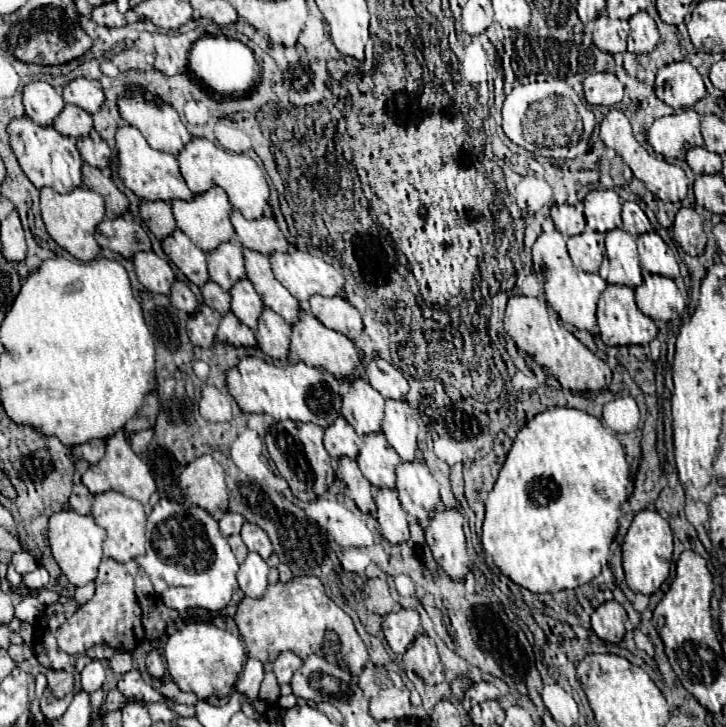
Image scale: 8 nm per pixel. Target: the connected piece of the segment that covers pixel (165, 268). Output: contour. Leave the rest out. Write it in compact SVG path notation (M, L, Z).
M137 252L133 256L135 272L139 282L155 294L169 294L171 284L175 282L175 272L169 262L159 258L155 252Z

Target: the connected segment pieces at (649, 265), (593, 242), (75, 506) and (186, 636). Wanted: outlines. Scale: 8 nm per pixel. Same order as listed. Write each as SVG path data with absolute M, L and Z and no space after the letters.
M647 232L639 236L639 260L643 272L667 278L679 276L679 264L675 260L675 254L657 232Z
M583 232L567 238L571 260L583 272L599 272L605 254L605 236L599 232Z
M81 482L75 484L73 494L69 498L71 510L75 510L77 514L91 514L91 504L93 504L93 494Z
M207 622L187 624L185 628L177 630L173 636L169 636L163 654L173 682L181 690L197 694L197 698L201 700L209 696L227 698L233 692L237 676L247 660L243 642L237 636Z

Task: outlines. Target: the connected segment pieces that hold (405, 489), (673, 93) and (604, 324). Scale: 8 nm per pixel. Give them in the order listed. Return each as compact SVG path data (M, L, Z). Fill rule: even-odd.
M423 462L399 464L397 468L397 494L403 510L415 520L427 520L439 508L439 484Z
M671 62L657 72L655 94L671 108L687 108L705 96L701 74L689 62Z
M615 284L607 286L597 304L597 326L599 326L599 336L607 346L627 346L627 344L645 346L657 336L655 322L637 308L635 294L627 286L615 286Z

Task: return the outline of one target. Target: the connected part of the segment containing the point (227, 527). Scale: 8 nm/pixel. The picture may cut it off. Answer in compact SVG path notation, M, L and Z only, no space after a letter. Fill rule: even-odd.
M225 512L223 518L219 520L219 530L223 536L231 536L231 534L239 534L241 526L243 526L245 518L237 512Z

